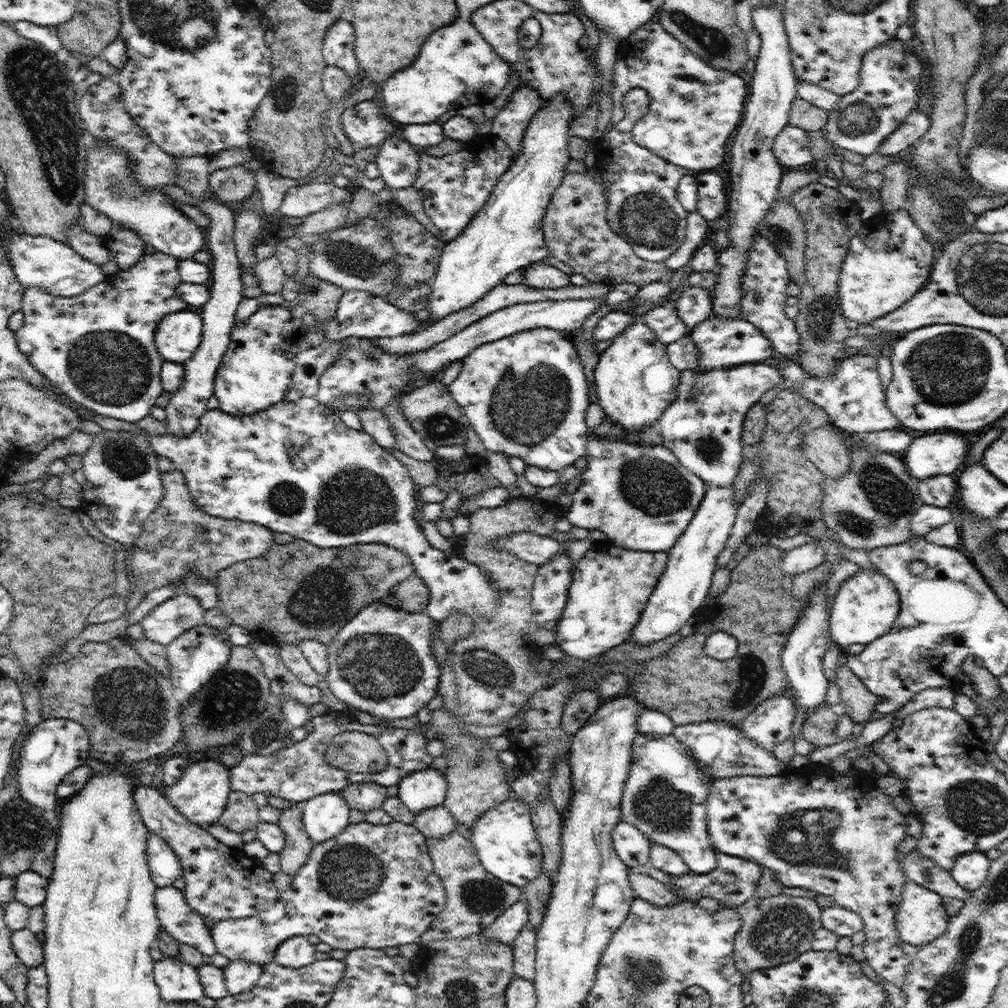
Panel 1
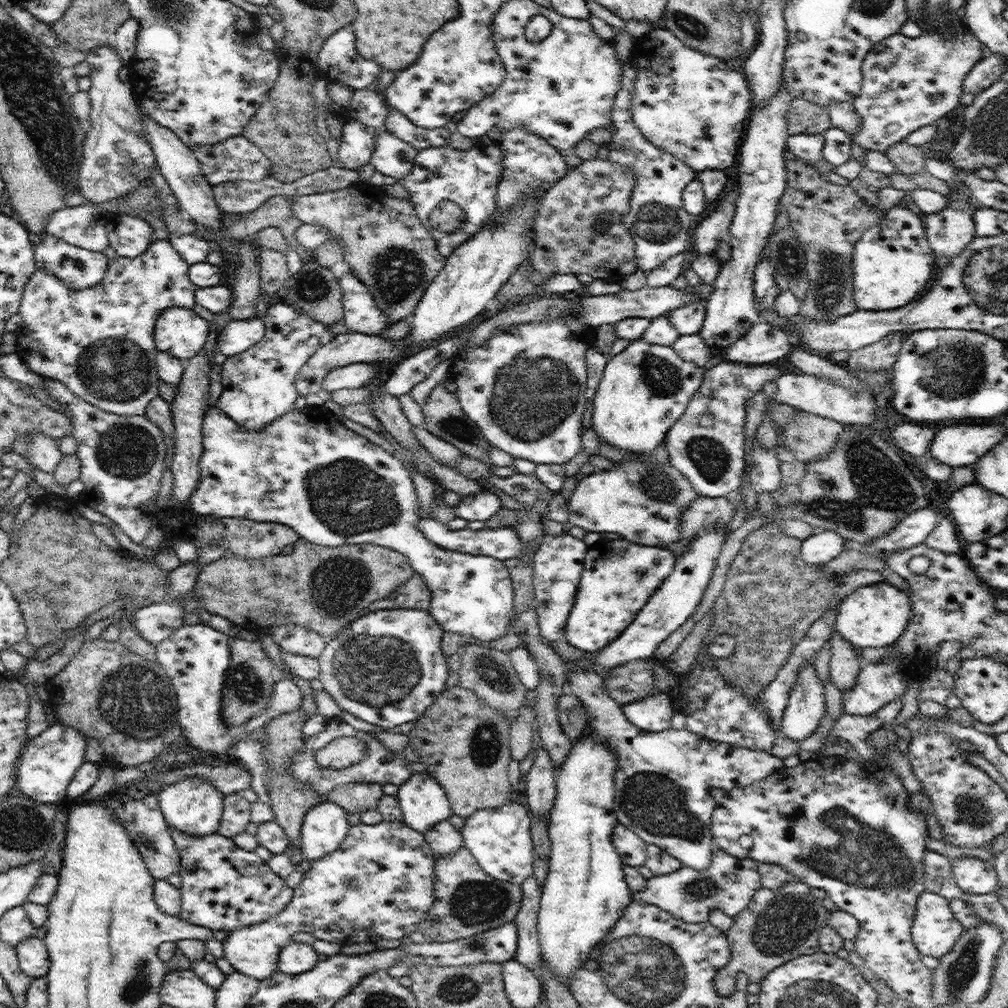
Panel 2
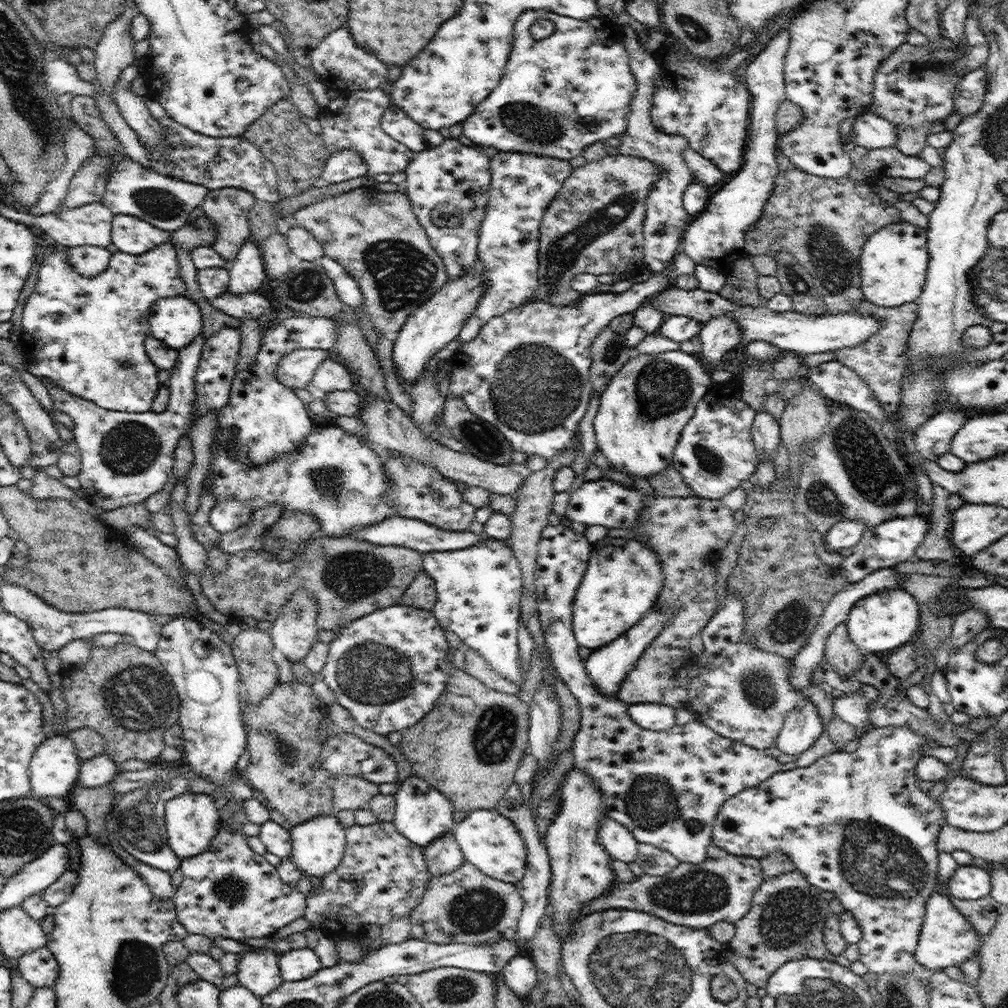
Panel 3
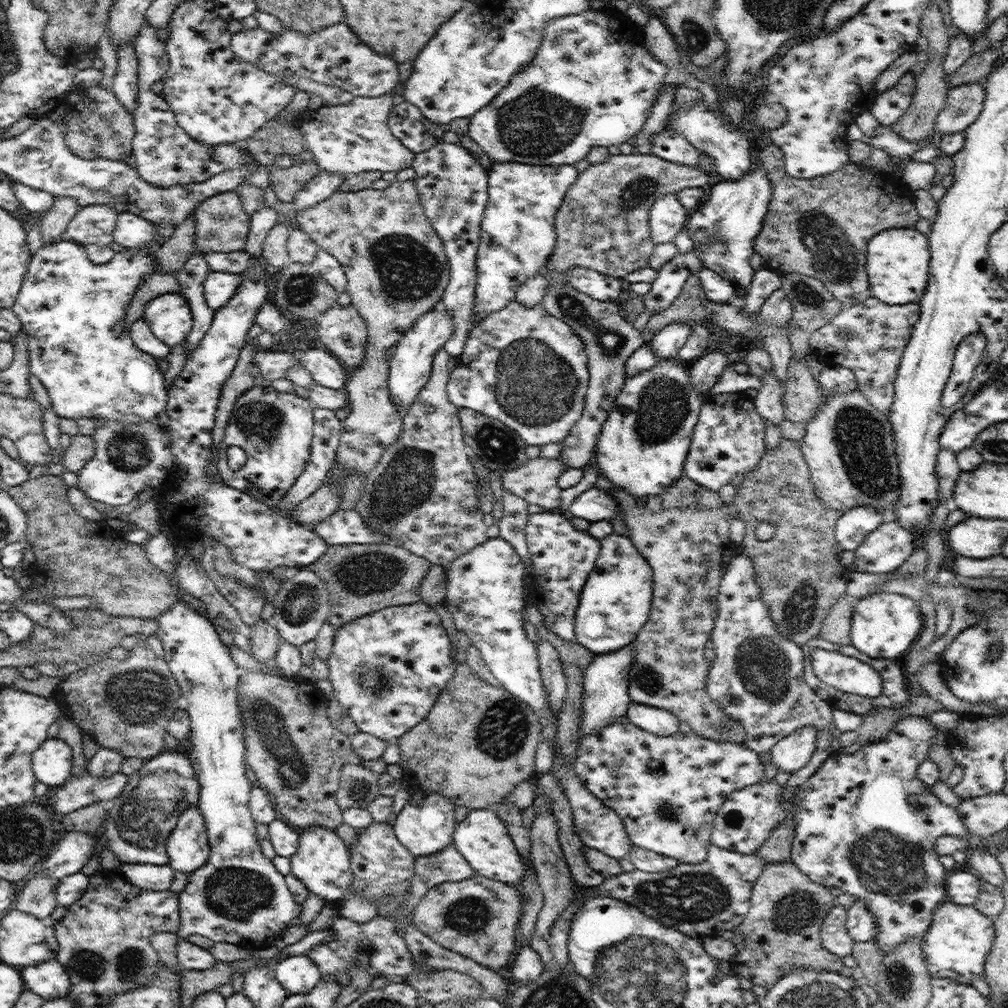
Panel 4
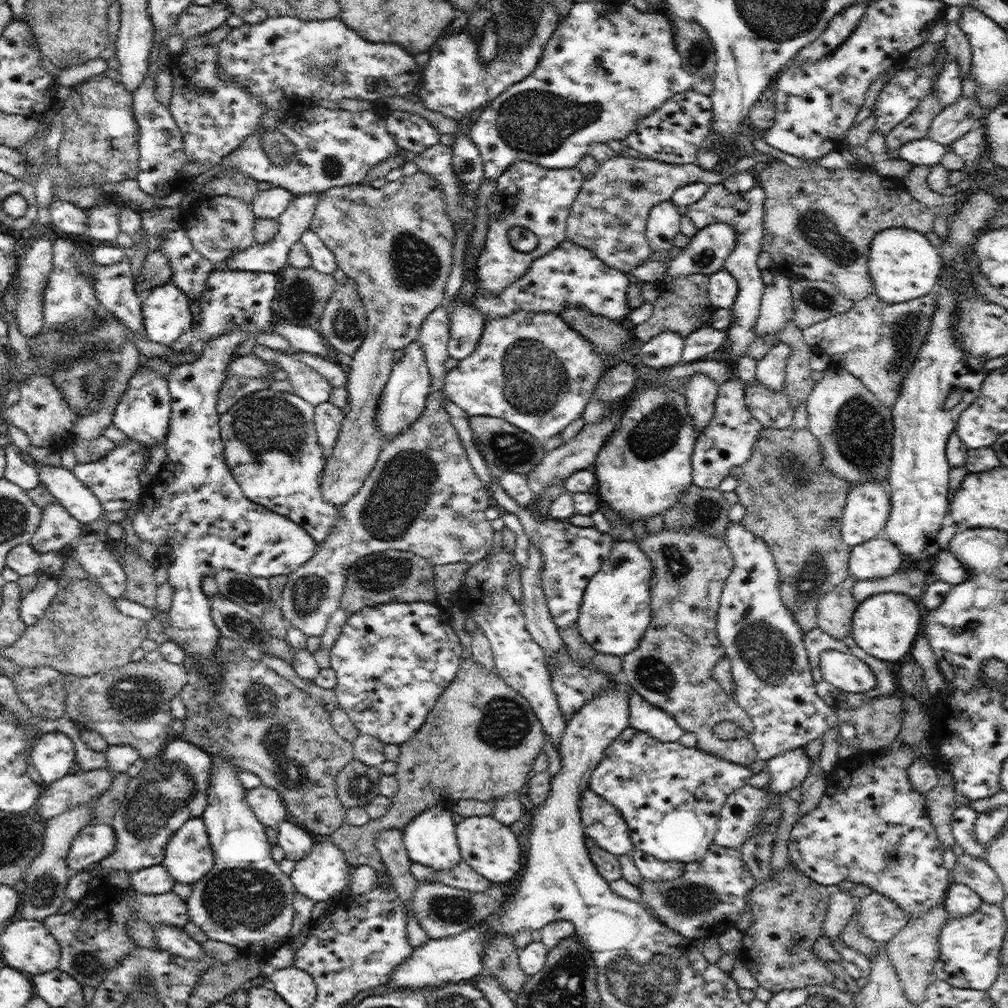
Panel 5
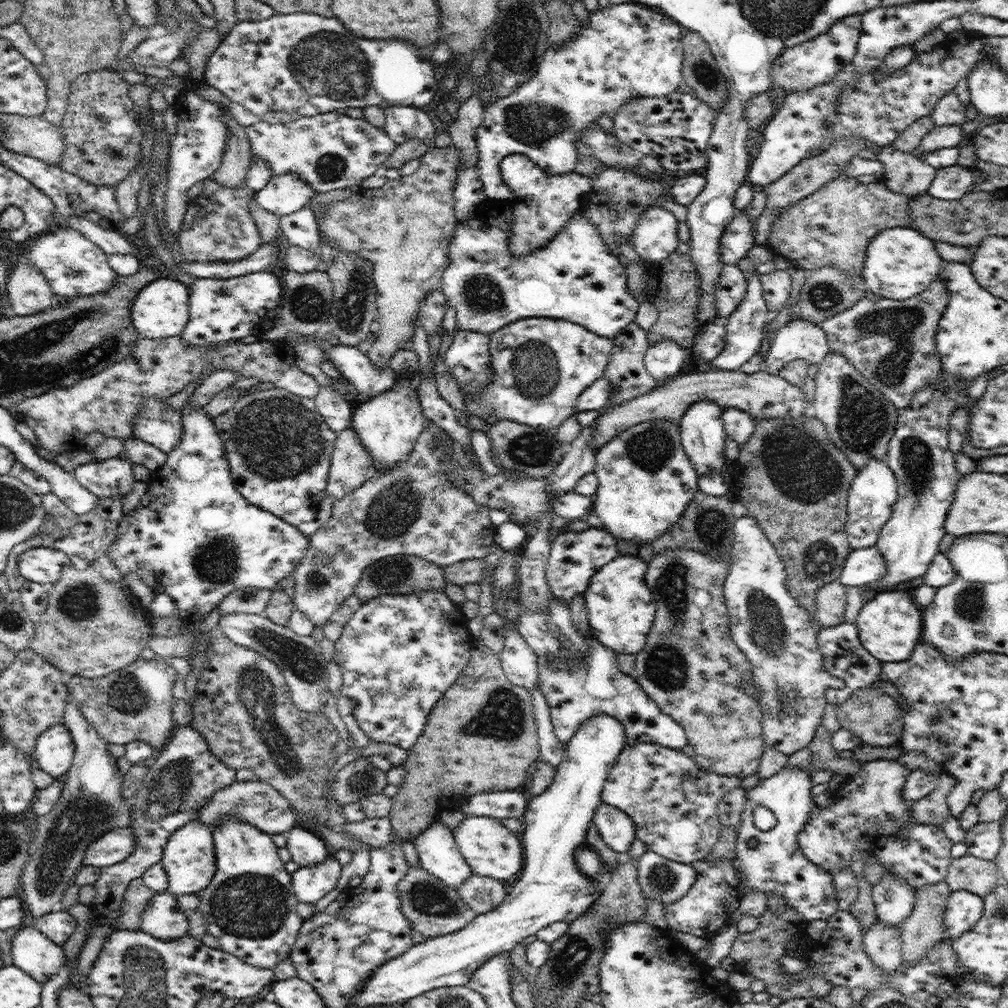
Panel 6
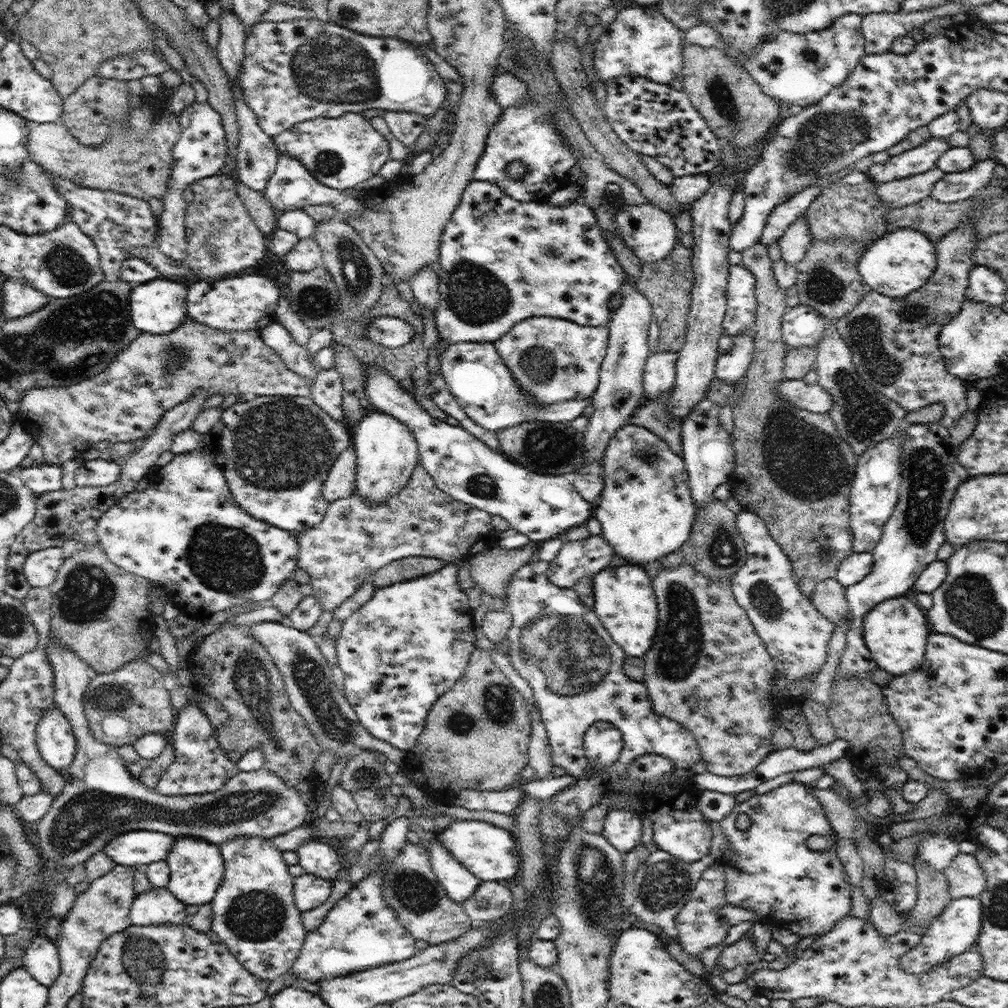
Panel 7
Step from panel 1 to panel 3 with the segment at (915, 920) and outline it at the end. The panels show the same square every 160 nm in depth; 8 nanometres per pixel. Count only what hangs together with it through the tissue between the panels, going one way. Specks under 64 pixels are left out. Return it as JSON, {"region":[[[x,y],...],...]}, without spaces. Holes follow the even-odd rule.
{"region":[[[933,893],[926,901],[926,916],[921,928],[916,961],[928,970],[941,971],[950,966],[962,965],[970,957],[976,955],[981,948],[981,938],[972,923],[955,907],[955,901],[947,894]]]}

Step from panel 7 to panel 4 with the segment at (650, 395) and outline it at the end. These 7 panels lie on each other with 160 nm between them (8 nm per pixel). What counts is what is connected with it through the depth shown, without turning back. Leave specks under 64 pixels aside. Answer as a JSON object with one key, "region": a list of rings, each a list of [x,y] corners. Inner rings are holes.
{"region":[[[673,322],[651,336],[648,344],[658,359],[674,359],[686,345],[691,333],[692,329],[689,324]]]}

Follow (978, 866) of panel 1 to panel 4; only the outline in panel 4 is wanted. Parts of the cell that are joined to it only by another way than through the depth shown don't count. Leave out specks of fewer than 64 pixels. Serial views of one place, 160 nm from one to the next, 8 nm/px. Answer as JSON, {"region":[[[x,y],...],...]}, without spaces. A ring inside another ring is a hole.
{"region":[[[971,870],[954,871],[946,882],[946,900],[960,906],[973,905],[980,895],[980,878]]]}

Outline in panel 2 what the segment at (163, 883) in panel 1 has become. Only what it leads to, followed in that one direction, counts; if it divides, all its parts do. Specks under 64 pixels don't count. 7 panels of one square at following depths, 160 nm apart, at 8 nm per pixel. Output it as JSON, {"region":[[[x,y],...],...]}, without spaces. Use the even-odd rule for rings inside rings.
{"region":[[[148,793],[145,798],[128,801],[123,804],[119,814],[124,829],[128,831],[130,841],[136,845],[136,849],[140,852],[152,877],[155,880],[164,880],[177,874],[181,867],[181,858],[175,848],[172,835],[168,832],[166,820],[160,811],[158,797]]]}

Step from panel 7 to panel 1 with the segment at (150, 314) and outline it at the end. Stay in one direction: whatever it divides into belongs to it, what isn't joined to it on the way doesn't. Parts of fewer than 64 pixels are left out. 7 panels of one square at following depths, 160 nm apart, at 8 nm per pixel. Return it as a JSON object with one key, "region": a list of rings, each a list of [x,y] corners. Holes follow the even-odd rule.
{"region":[[[194,310],[173,312],[158,323],[155,346],[164,361],[184,364],[199,348],[203,330],[200,314]]]}

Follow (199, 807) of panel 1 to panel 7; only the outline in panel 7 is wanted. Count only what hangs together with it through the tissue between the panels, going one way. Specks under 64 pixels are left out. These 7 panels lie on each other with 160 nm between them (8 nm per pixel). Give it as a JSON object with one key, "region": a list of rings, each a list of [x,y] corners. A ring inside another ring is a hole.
{"region":[[[180,836],[175,838],[174,845],[165,860],[170,869],[170,877],[167,890],[186,905],[199,906],[210,903],[224,877],[224,860],[221,856],[220,847],[203,839]]]}

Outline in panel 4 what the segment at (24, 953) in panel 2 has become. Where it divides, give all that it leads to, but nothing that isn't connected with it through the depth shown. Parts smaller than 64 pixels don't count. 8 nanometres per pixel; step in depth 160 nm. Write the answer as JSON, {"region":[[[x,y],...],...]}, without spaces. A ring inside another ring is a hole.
{"region":[[[56,958],[20,968],[20,971],[25,988],[39,994],[45,1001],[69,996],[72,988],[69,974]]]}

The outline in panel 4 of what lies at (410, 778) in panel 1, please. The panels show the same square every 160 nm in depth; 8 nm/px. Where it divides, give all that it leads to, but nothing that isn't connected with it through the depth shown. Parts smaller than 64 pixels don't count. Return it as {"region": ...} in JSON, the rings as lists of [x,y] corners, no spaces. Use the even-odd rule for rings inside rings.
{"region":[[[419,789],[411,792],[408,803],[392,823],[397,840],[400,840],[402,845],[412,853],[414,859],[434,855],[452,845],[456,826],[455,804],[438,792],[424,792]]]}

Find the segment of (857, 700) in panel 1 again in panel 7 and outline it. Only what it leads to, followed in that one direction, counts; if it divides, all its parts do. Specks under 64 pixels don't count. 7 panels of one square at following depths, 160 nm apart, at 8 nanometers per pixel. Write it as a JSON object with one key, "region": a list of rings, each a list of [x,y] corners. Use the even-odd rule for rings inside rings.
{"region":[[[837,577],[820,581],[810,599],[815,608],[835,625],[849,619],[850,611],[845,597],[845,587],[838,582]]]}

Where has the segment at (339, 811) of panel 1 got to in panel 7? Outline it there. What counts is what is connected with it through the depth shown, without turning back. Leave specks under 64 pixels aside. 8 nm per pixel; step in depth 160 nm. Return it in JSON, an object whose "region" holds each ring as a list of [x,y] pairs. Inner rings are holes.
{"region":[[[306,872],[294,878],[293,898],[297,909],[302,913],[326,902],[332,886],[332,882]]]}

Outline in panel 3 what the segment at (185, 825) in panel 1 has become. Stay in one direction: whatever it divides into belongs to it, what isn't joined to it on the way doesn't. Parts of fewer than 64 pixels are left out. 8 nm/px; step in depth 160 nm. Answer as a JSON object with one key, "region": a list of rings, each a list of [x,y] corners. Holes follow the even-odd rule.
{"region":[[[222,822],[210,844],[210,849],[198,856],[184,859],[180,862],[179,868],[184,874],[184,880],[176,890],[173,899],[178,920],[188,933],[203,934],[208,938],[221,936],[237,941],[242,938],[262,938],[274,934],[276,930],[304,916],[306,895],[291,885],[286,885],[279,878],[277,868],[272,867],[264,855],[256,854],[248,846],[246,835],[241,831],[228,830],[228,826]]]}

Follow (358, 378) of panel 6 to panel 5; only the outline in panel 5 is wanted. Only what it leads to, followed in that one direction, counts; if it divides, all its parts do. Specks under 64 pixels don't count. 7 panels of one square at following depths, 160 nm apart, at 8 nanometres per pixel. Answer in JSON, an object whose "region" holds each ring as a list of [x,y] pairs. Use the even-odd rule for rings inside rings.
{"region":[[[288,320],[273,324],[271,332],[281,335],[290,343],[290,352],[308,352],[326,356],[343,366],[346,370],[352,363],[348,355],[340,354],[329,347],[321,336],[320,331],[308,324],[293,323]]]}

